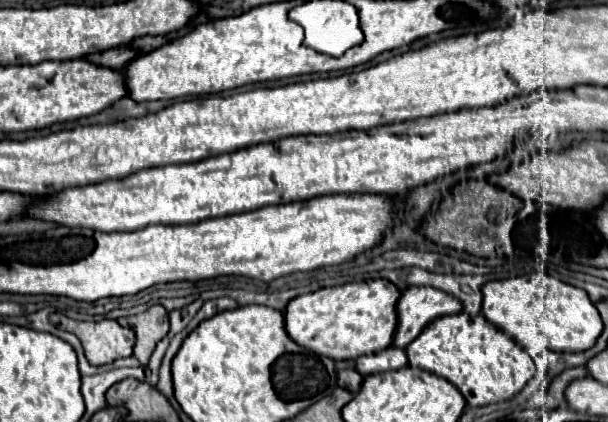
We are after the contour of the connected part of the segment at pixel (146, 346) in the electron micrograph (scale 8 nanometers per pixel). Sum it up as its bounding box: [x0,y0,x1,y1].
[126,304,168,366]

